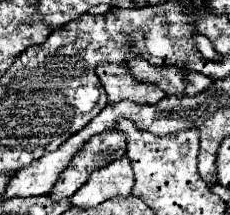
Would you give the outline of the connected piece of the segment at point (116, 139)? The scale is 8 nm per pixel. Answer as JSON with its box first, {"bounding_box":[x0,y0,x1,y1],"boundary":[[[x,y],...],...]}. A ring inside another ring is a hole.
{"bounding_box":[50,131,126,199],"boundary":[[[104,131],[100,135],[90,137],[90,141],[82,147],[82,151],[70,161],[70,165],[62,171],[60,179],[50,191],[52,199],[70,197],[86,183],[94,169],[100,169],[112,163],[116,157],[126,153],[126,137],[122,131]]]}

